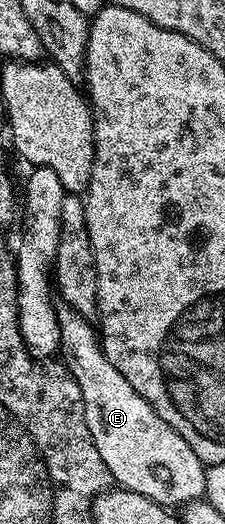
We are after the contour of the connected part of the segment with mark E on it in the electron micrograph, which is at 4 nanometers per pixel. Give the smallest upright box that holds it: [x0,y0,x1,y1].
[56,305,205,508]

